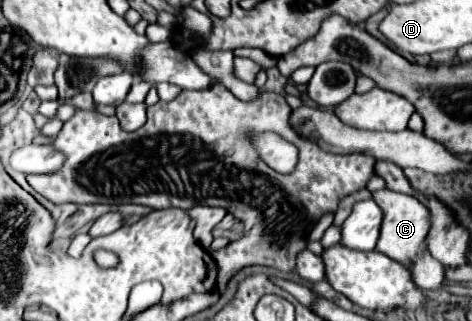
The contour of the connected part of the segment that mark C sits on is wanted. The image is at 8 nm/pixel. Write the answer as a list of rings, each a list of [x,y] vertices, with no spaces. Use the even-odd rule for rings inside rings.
[[[390,189],[372,193],[372,199],[378,201],[384,211],[384,221],[382,221],[380,239],[378,239],[376,249],[398,263],[404,263],[404,265],[414,263],[420,257],[422,249],[426,247],[426,237],[428,237],[428,229],[430,229],[430,211],[416,197],[394,193]]]

